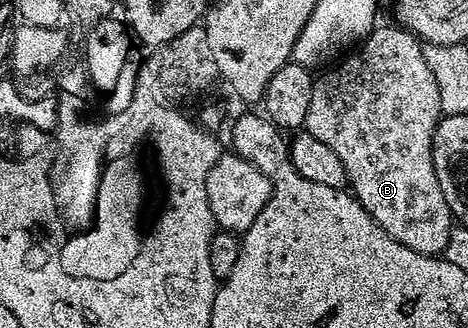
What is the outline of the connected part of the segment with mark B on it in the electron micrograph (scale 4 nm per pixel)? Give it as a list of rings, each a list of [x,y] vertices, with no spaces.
[[[393,24],[394,26],[382,25],[375,25],[372,33],[364,39],[361,45],[349,56],[346,56],[351,56],[351,58],[343,57],[337,63],[339,66],[335,70],[330,70],[327,74],[322,75],[319,73],[315,77],[314,87],[312,88],[312,104],[308,104],[308,116],[306,117],[304,130],[311,137],[326,144],[328,148],[332,148],[333,152],[336,152],[340,162],[346,169],[345,177],[348,179],[349,189],[354,197],[358,199],[358,203],[366,209],[368,216],[372,216],[372,220],[376,220],[376,224],[380,224],[380,228],[384,228],[384,232],[388,232],[388,236],[392,236],[394,240],[408,248],[412,248],[416,252],[438,256],[443,253],[445,246],[448,244],[449,234],[452,229],[452,215],[448,208],[448,200],[444,200],[444,192],[440,192],[440,180],[436,180],[436,172],[434,171],[434,133],[440,119],[443,117],[440,104],[440,89],[437,88],[432,69],[429,68],[428,61],[425,60],[424,46],[418,35],[411,34],[409,30],[398,24]]]

